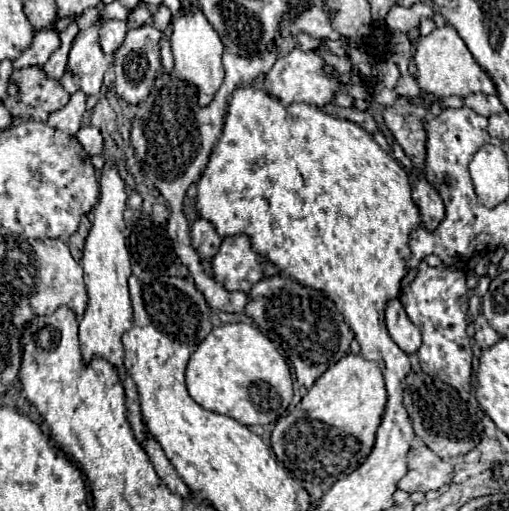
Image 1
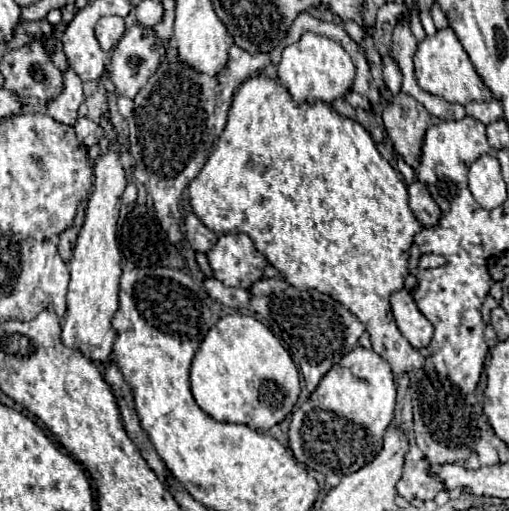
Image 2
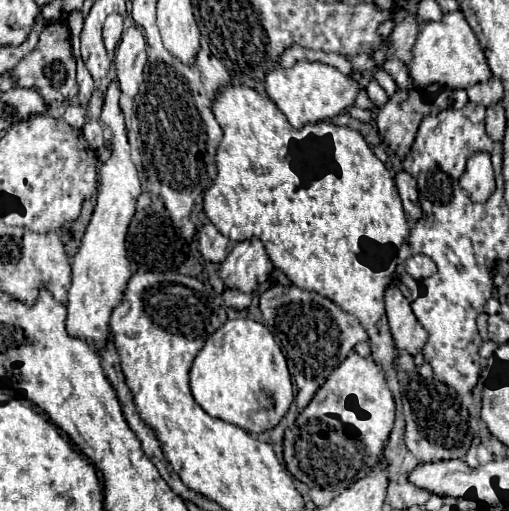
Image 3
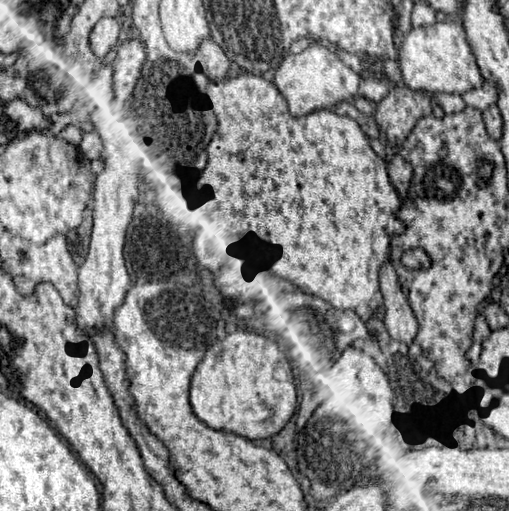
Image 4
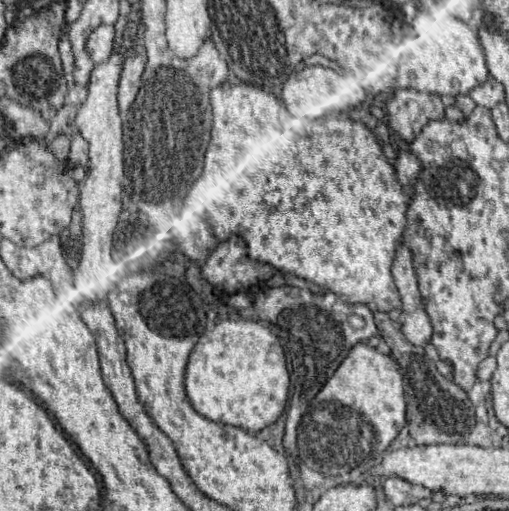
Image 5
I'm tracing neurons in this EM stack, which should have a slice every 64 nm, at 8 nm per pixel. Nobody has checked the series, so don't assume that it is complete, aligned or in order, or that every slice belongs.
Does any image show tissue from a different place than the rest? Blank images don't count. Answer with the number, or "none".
none

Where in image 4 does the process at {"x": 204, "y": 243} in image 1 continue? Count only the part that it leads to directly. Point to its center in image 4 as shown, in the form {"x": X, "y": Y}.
{"x": 212, "y": 249}

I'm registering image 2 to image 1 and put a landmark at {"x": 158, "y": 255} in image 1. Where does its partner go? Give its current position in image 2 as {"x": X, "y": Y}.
{"x": 152, "y": 247}

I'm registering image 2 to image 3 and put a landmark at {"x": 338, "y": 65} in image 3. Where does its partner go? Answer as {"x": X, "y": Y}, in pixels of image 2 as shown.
{"x": 346, "y": 42}

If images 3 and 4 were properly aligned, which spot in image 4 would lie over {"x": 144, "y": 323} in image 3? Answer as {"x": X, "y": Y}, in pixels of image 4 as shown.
{"x": 147, "y": 334}

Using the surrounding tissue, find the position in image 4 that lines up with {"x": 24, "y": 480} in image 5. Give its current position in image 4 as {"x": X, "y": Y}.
{"x": 29, "y": 487}

